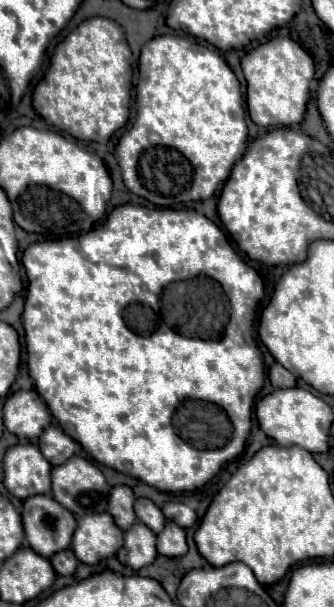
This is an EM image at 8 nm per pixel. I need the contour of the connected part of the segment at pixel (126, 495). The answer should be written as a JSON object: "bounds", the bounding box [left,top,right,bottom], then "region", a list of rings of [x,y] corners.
{"bounds":[108,486,136,530],"region":[[[128,486],[112,488],[110,502],[108,502],[108,514],[114,518],[116,526],[120,526],[120,530],[128,530],[136,522],[134,494]]]}

